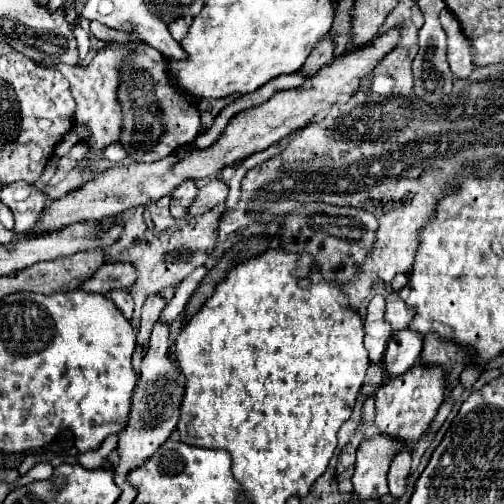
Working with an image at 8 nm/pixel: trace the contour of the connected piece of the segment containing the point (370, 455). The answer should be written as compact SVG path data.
M380 434L360 442L356 452L356 472L352 476L354 494L358 496L358 500L380 498L388 494L386 472L392 458L402 448L404 444L400 444L400 440Z

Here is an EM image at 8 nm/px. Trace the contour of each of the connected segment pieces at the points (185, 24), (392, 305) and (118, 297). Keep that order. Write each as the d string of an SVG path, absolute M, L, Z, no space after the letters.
M182 16L182 18L176 18L174 22L170 22L168 30L170 30L174 40L182 40L186 36L190 24L192 24L192 16Z
M390 292L386 296L386 320L390 322L394 332L404 330L408 326L408 322L412 320L412 316L414 316L414 310L408 308L396 292Z
M118 288L118 290L112 290L110 292L110 300L122 310L122 314L126 318L132 318L132 310L134 310L134 302L132 302L132 296L126 288Z

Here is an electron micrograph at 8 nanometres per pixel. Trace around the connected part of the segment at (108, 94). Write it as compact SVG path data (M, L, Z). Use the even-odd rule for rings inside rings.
M132 36L132 44L124 46L124 44L106 44L104 50L100 50L90 66L68 66L64 62L54 64L56 70L60 70L64 74L64 78L70 82L70 90L72 96L76 100L76 124L84 124L92 136L90 140L86 140L88 148L90 148L90 158L92 162L100 162L104 148L112 142L118 140L120 136L120 124L122 124L122 112L120 112L120 104L116 104L116 88L120 82L120 72L118 66L128 58L130 48L134 48L134 44L138 44L140 40L136 36Z

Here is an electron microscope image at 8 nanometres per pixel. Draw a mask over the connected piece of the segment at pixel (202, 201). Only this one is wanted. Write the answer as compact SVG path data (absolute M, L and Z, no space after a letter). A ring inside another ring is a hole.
M214 178L212 182L208 182L206 186L202 186L198 190L198 194L194 196L194 200L188 204L186 212L190 216L198 216L198 214L204 214L208 210L212 210L216 204L224 202L228 196L228 186L220 180L220 178Z

